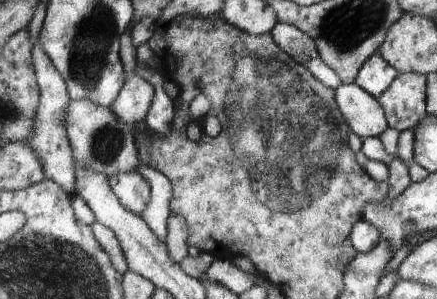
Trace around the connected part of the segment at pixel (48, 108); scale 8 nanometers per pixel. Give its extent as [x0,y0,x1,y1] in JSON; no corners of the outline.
[27,35,78,197]

